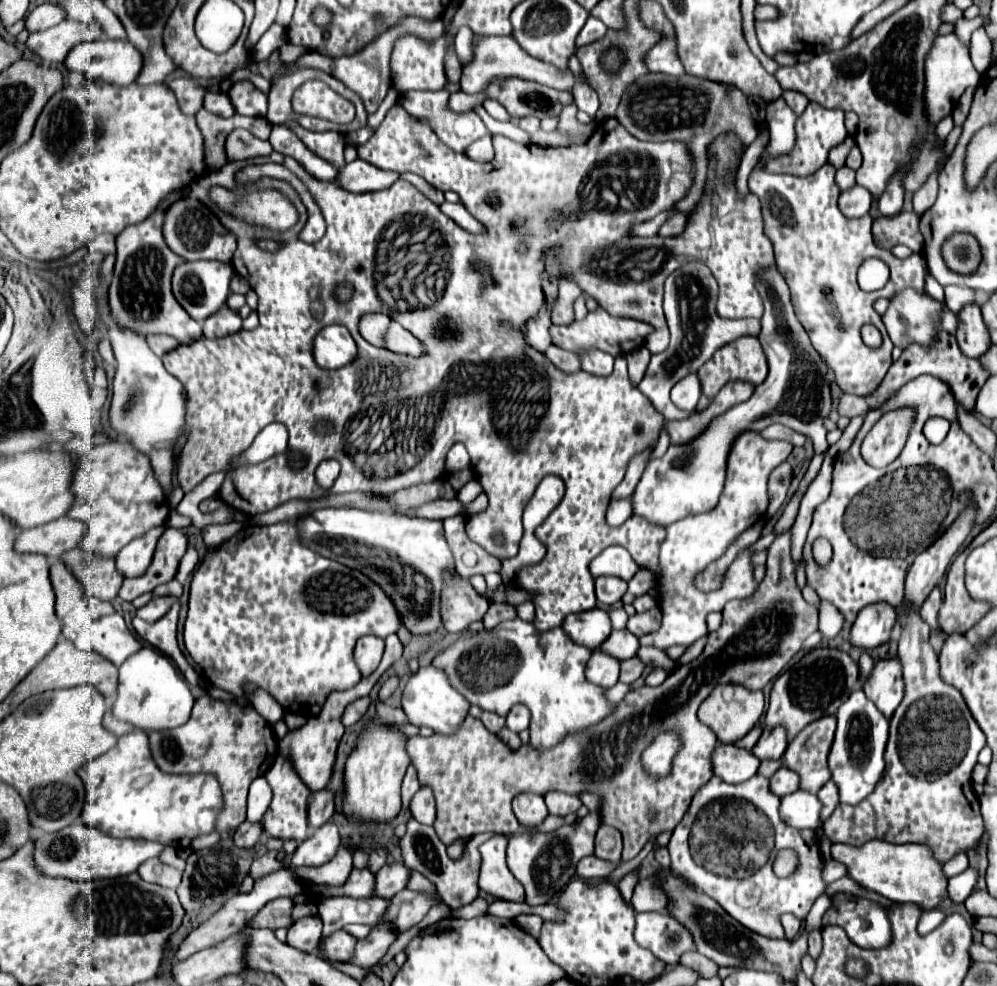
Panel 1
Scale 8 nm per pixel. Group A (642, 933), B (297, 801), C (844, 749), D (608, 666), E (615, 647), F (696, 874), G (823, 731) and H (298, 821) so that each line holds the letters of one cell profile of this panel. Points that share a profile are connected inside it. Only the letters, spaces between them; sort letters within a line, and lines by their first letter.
A
B H
C
D
E
F
G

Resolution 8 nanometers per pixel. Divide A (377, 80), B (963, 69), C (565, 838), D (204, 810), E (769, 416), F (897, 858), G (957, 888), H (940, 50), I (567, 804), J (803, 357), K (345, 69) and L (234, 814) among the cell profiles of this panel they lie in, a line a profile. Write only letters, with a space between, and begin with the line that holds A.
A K
B H
C
D
E J
F
G
I
L

